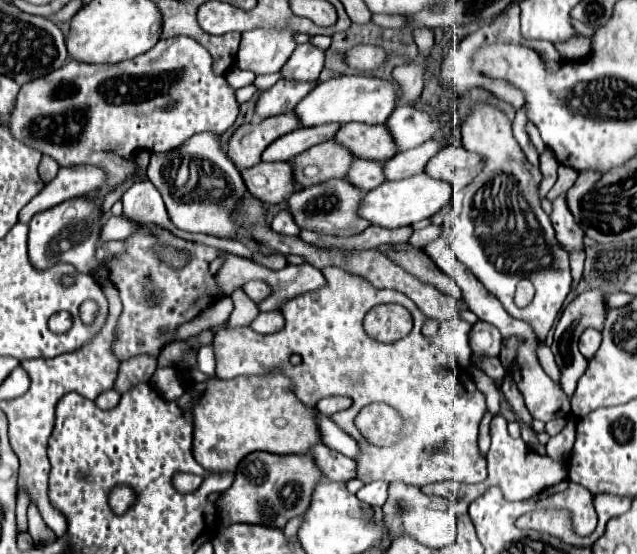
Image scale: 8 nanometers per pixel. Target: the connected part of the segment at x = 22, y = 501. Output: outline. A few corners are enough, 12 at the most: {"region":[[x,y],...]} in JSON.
{"region":[[17,495],[17,527],[27,529],[29,495]]}

